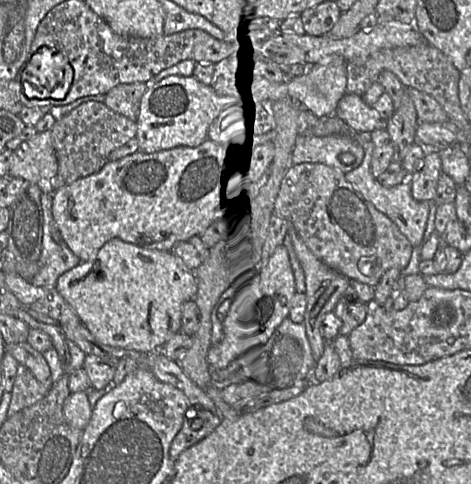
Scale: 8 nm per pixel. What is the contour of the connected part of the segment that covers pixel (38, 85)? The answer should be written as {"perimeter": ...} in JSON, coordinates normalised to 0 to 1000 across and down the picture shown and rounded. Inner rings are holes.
{"perimeter":[[[91,95],[40,153],[47,192],[62,205],[132,207],[157,167],[157,145],[132,110]]]}

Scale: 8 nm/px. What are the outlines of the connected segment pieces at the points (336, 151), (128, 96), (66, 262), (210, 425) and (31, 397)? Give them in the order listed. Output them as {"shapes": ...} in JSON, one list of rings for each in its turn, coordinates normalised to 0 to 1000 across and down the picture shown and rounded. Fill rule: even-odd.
{"shapes":[[[[747,275],[694,281],[633,279],[618,316],[618,341],[682,337],[735,360],[764,343],[771,324],[773,308],[749,285]],[[730,314],[749,318],[754,333],[741,341],[728,339],[720,320]]],[[[301,169],[255,174],[223,194],[221,213],[242,231],[289,252],[299,205],[312,184],[312,174]]],[[[91,399],[87,421],[93,442],[89,521],[83,560],[68,576],[76,593],[117,595],[123,574],[172,543],[146,514],[113,450],[110,421],[115,399]]],[[[403,837],[393,851],[384,886],[363,913],[359,944],[372,955],[395,928],[420,915],[452,893],[471,866],[450,851]]],[[[40,752],[28,804],[21,810],[23,829],[15,864],[89,826],[102,808],[53,756]]]]}

